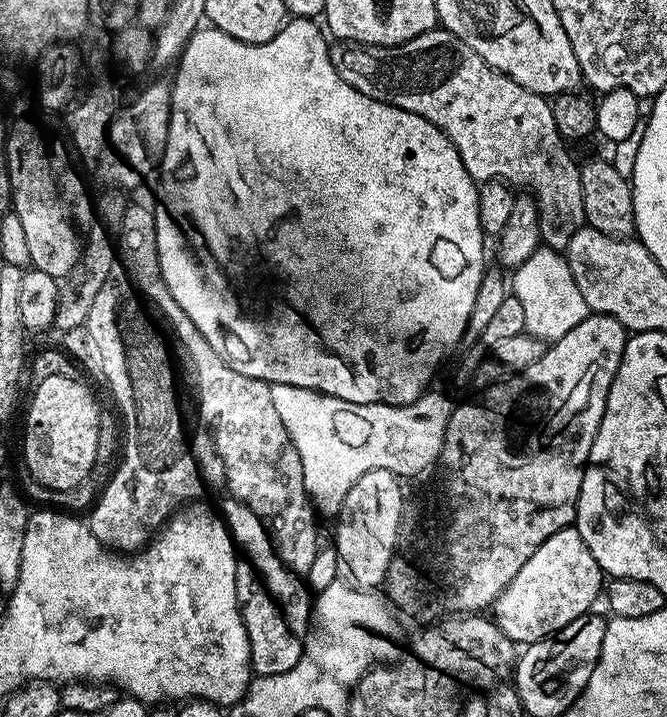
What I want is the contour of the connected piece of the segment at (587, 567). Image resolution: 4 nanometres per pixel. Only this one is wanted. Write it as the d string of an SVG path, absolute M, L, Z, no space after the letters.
M575 526L550 534L534 554L514 574L514 578L502 590L494 605L494 619L517 645L527 646L554 635L562 626L570 626L574 618L589 615L592 603L601 599L606 584L605 573L601 572L590 546L582 542Z

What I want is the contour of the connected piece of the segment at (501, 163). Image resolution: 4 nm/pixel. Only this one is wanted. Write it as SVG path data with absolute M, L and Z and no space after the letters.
M437 26L393 48L336 42L331 45L331 50L334 70L338 70L343 80L354 86L354 90L375 100L386 100L402 110L410 110L410 114L418 114L434 122L434 126L438 126L438 130L442 130L442 134L454 142L462 158L462 166L466 166L472 180L505 180L507 184L535 196L540 215L540 239L547 247L567 249L570 238L585 227L580 164L572 161L568 153L569 145L560 135L558 126L554 126L551 103L490 67L486 61L478 58L478 54L474 54L474 50L470 50L470 46L466 46L466 42L462 42L462 38Z

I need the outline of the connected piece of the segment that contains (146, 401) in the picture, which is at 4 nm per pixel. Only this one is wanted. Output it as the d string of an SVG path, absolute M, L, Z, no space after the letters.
M129 203L122 221L122 228L116 245L116 262L112 273L106 278L102 290L98 291L98 296L90 308L86 331L92 339L92 348L96 351L96 356L100 359L100 372L104 375L104 380L108 383L108 388L112 391L112 396L116 399L119 415L122 417L122 454L124 461L120 464L120 469L112 476L112 481L104 488L104 493L100 496L100 501L96 504L96 509L92 512L92 517L87 517L88 529L102 542L105 548L111 548L121 554L131 554L143 549L155 537L158 529L181 507L182 502L192 502L204 491L208 491L218 505L219 511L224 517L224 523L228 525L228 531L232 534L232 542L236 545L238 559L236 561L236 593L240 603L240 613L244 619L246 632L250 638L250 658L252 659L252 670L257 677L277 676L286 674L298 666L298 658L302 658L304 640L308 636L308 622L310 619L310 589L302 579L307 577L310 566L314 563L318 551L316 544L316 520L318 513L312 507L306 490L304 489L304 475L302 474L302 458L298 458L298 450L286 434L286 426L282 426L282 418L278 418L278 410L274 406L272 397L272 385L264 380L250 378L246 374L238 374L230 365L224 363L224 359L212 349L210 342L202 338L198 326L190 322L190 318L174 302L170 290L160 273L160 263L158 262L158 250L156 249L156 212L148 209L144 204Z

